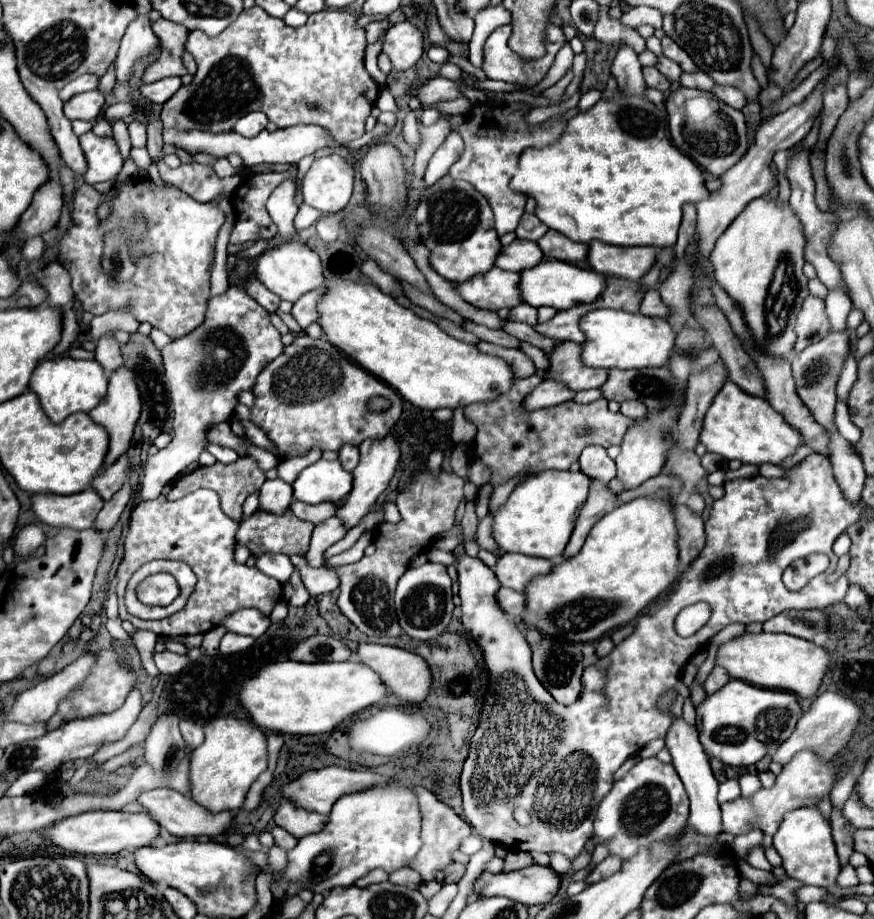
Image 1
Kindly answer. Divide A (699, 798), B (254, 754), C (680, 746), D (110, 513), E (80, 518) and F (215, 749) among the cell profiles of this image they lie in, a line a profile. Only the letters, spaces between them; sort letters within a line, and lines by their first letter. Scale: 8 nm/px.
A C
B F
D
E

